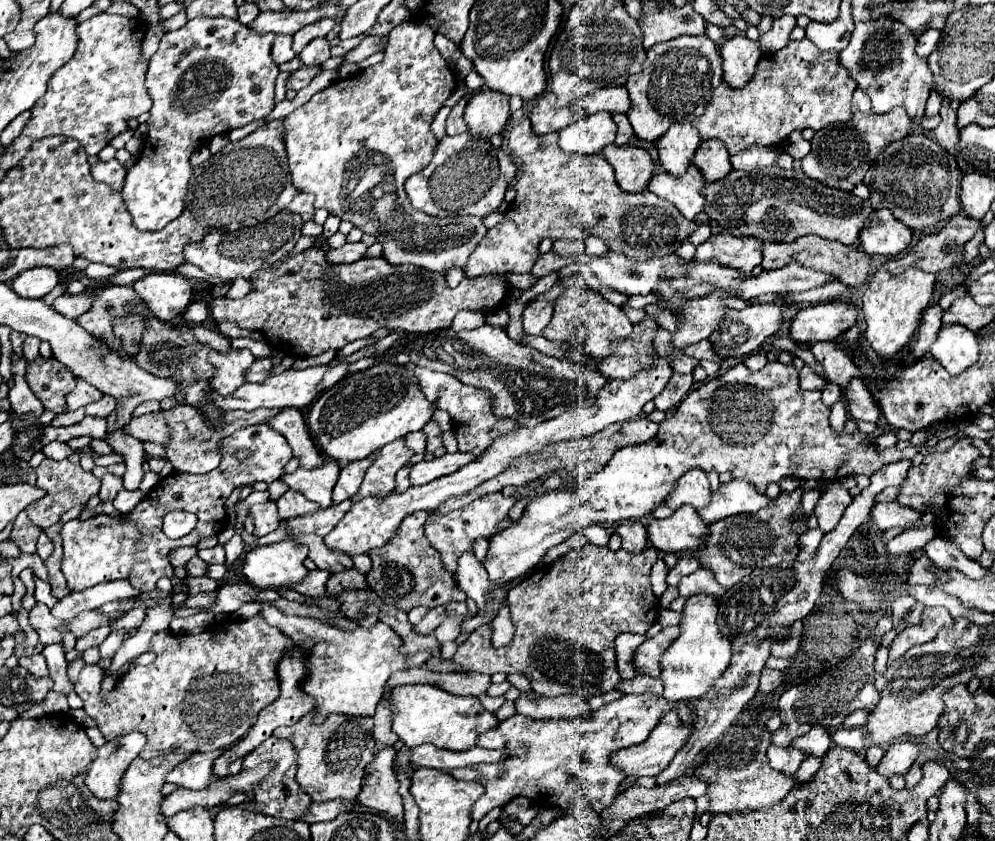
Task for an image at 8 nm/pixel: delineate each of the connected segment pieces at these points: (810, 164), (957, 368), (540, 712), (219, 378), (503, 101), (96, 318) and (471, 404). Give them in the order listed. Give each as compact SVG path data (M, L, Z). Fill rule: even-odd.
M858 88L854 93L852 119L848 123L838 123L836 127L818 131L812 139L812 151L802 159L802 169L810 179L816 179L818 183L840 191L852 191L856 185L860 185L864 179L862 163L872 163L878 153L882 153L892 141L906 137L912 125L902 107L894 107L886 115L874 115L868 95Z
M944 325L938 331L930 353L950 375L958 375L978 359L976 333L964 325Z
M508 675L508 681L520 689L520 697L514 701L516 711L520 715L532 719L574 719L582 713L588 713L590 707L586 699L578 699L578 695L560 695L560 697L528 697L530 681L522 675Z
M212 349L208 353L208 363L212 363L212 367L216 369L210 385L220 395L230 395L232 391L236 391L236 387L240 387L240 383L246 383L244 371L254 363L254 355L248 349Z
M482 89L468 101L464 121L468 123L468 131L472 133L472 137L488 139L490 135L504 129L508 115L508 95L492 89Z
M110 285L106 289L102 289L94 301L94 307L80 315L76 319L76 323L80 323L80 327L84 327L88 333L92 333L94 337L106 339L110 345L112 353L118 353L126 359L126 355L122 353L120 341L114 339L112 335L112 317L114 315L130 315L124 311L124 303L132 301L132 299L140 299L132 287L122 287L122 285Z
M416 367L414 373L416 373L418 381L420 381L420 387L422 387L424 395L430 401L436 401L438 409L444 409L444 411L450 413L460 451L482 455L492 445L492 441L496 437L506 435L506 433L520 427L518 421L512 419L512 417L504 417L504 423L502 423L502 419L494 415L494 411L492 411L492 395L488 395L488 391L476 391L476 387L468 387L468 385L460 383L452 375L444 375L444 373L438 373L438 371L428 371L424 367Z

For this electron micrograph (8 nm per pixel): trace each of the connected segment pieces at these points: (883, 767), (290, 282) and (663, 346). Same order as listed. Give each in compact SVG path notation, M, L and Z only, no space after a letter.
M898 741L894 745L888 747L888 751L884 753L880 765L876 767L876 771L884 777L892 777L892 775L906 775L908 769L914 765L918 757L918 747L910 741Z
M308 249L300 255L290 257L286 263L282 263L278 269L266 267L264 271L258 271L252 277L252 283L256 291L246 295L244 299L216 299L210 305L214 321L236 321L242 329L260 331L268 337L268 345L276 349L278 353L284 353L288 357L308 357L308 355L320 355L328 349L340 351L344 345L372 335L380 327L388 329L406 329L408 333L430 333L438 329L448 329L452 325L452 319L458 311L478 311L478 313L494 313L502 309L510 297L510 285L498 275L482 275L476 279L464 277L458 287L450 289L446 283L446 277L436 271L426 271L412 265L400 265L392 267L390 263L384 263L382 257L374 259L360 259L352 265L332 265L324 259L322 249Z
M660 327L660 329L656 331L656 335L654 335L654 347L658 349L660 355L670 353L670 331L666 331L666 329Z

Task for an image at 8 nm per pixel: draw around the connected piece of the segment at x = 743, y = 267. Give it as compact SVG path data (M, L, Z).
M718 233L696 249L694 261L700 263L716 259L718 263L748 275L762 261L762 245L764 241L758 237L734 237L730 233Z

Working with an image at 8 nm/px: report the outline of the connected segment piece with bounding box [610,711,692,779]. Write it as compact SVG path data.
M670 711L670 713L664 715L664 719L652 729L652 735L648 735L648 739L646 739L644 743L636 745L636 747L628 747L628 749L614 751L614 753L610 755L610 763L612 763L618 771L622 771L626 777L634 777L634 779L644 777L644 775L656 777L658 773L662 773L662 771L668 767L668 763L670 763L672 757L682 749L684 741L688 739L688 735L690 735L690 731L692 731L692 727L686 727L686 725L682 725L682 723L678 723L678 721L680 721L680 719L678 719L676 711Z

